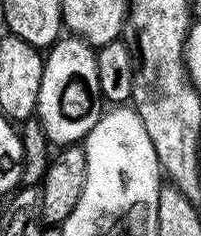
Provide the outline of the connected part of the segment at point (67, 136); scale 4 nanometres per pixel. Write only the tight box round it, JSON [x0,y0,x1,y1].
[36,35,104,147]

